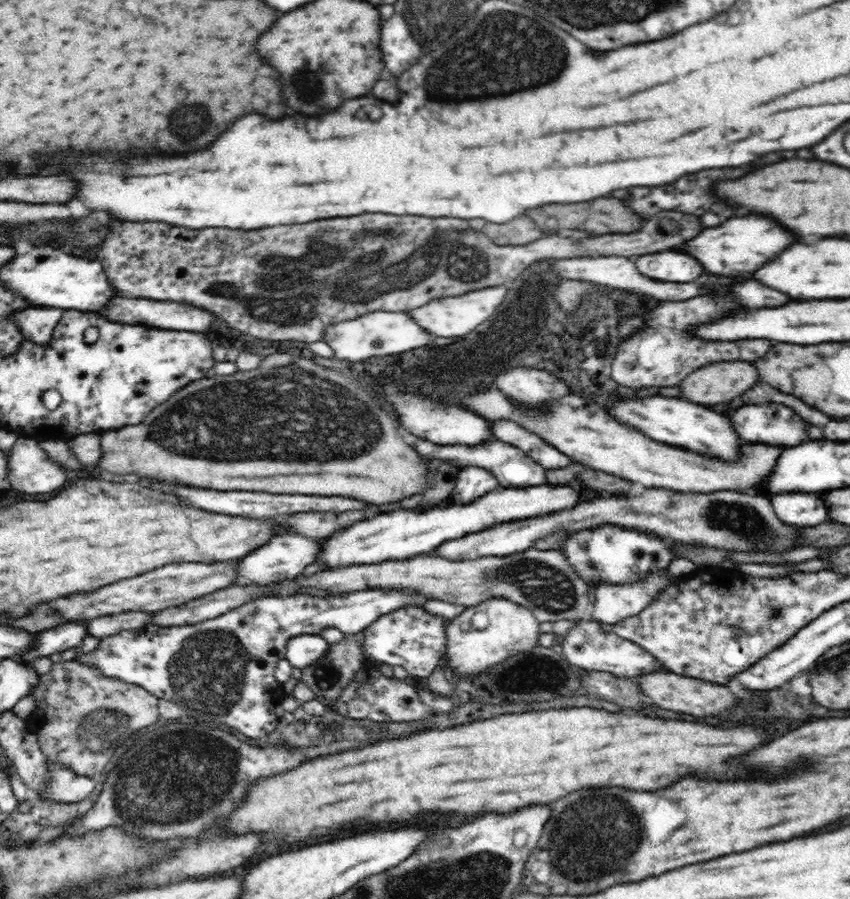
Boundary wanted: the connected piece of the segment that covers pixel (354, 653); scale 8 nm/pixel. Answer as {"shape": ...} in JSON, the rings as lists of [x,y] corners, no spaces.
{"shape":[[[345,635],[341,641],[331,644],[326,654],[313,663],[302,668],[301,679],[316,696],[326,699],[338,698],[341,690],[369,664],[362,644],[354,635]]]}

